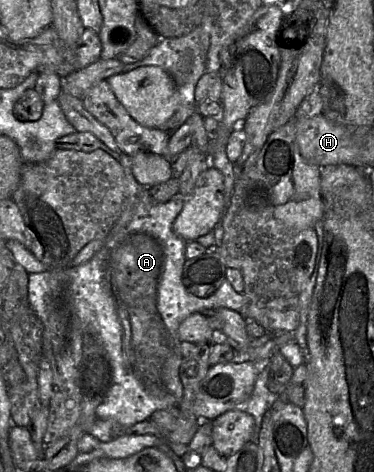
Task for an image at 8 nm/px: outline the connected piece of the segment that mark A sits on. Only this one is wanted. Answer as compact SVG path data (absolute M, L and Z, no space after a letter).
M148 188L138 196L135 216L123 228L111 231L105 244L87 262L76 267L51 269L39 273L29 273L28 303L44 326L48 308L57 299L62 299L72 309L83 332L93 336L107 351L112 369L113 385L105 400L96 409L100 419L113 420L124 427L151 419L160 410L178 407L184 386L180 378L180 367L184 360L178 338L181 322L194 312L204 309L228 308L241 314L249 299L244 292L236 292L225 278L218 289L207 297L189 293L182 283L182 270L187 241L173 231L173 223L183 208L185 197L177 192L164 203L155 202Z

